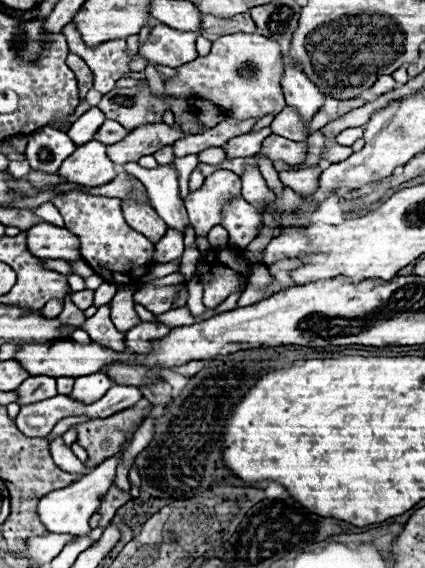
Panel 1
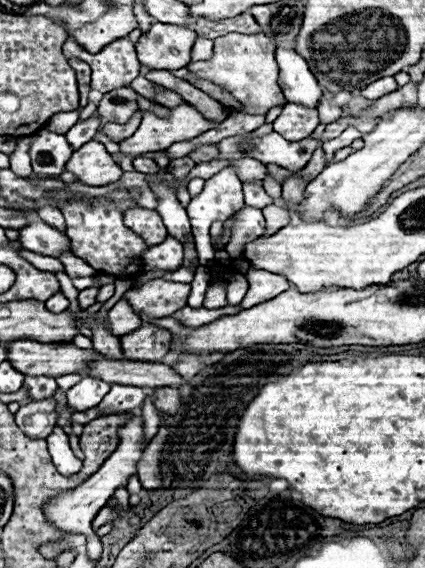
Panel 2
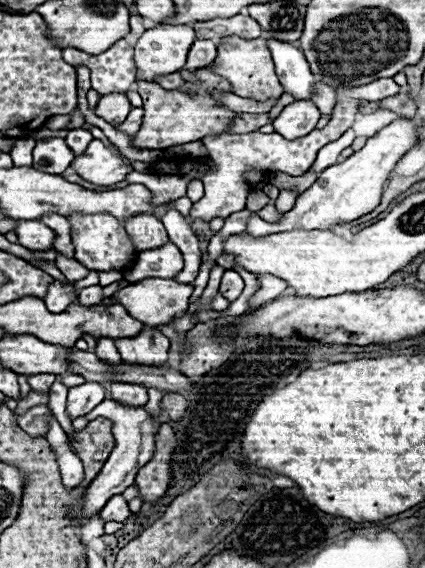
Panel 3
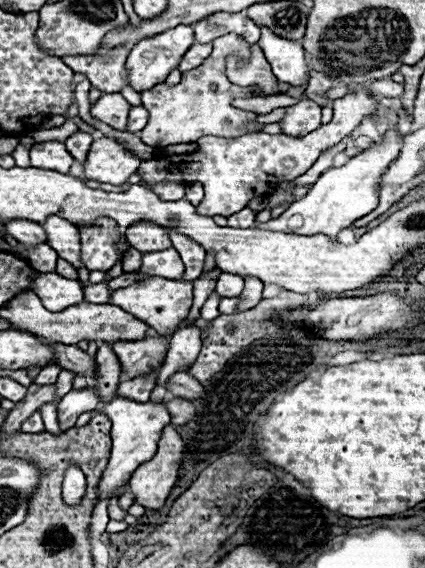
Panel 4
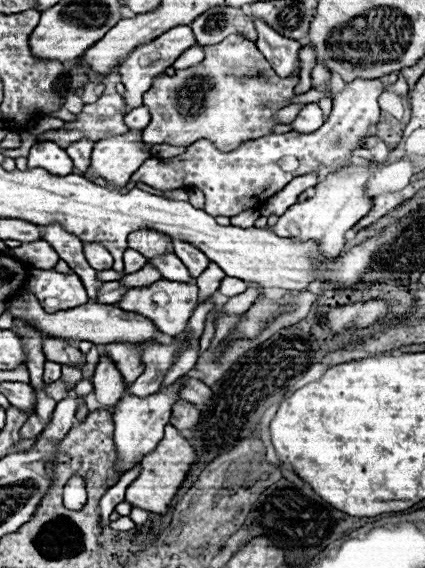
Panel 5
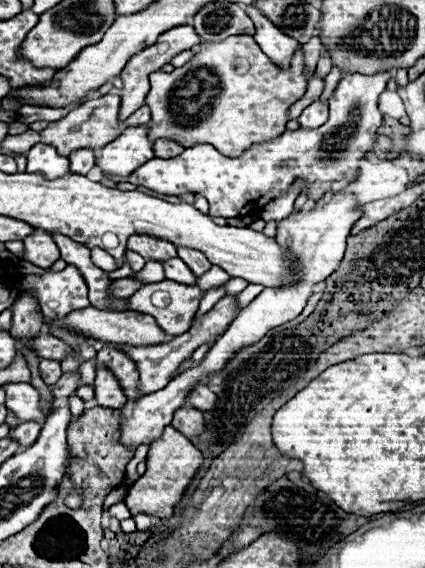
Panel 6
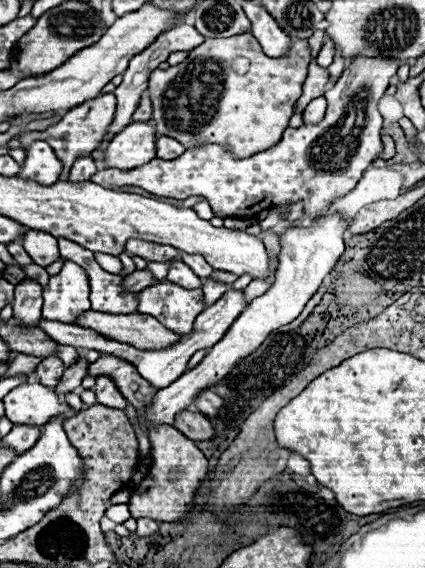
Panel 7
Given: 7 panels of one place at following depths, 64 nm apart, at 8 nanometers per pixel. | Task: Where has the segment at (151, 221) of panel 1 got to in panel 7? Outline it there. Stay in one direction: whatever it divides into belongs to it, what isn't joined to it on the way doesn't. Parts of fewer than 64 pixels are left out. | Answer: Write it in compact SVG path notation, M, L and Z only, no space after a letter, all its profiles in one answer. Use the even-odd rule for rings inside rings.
M130 238L126 242L126 252L150 262L170 262L178 256L178 250L168 244L156 244L156 242L146 242L138 238Z

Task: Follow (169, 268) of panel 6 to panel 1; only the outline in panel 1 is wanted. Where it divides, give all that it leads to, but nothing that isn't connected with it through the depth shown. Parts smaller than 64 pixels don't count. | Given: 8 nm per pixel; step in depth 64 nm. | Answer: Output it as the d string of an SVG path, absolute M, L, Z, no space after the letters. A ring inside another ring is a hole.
M168 228L166 234L162 236L160 242L156 242L156 264L164 264L164 262L172 262L176 258L180 258L184 252L184 234L178 230Z

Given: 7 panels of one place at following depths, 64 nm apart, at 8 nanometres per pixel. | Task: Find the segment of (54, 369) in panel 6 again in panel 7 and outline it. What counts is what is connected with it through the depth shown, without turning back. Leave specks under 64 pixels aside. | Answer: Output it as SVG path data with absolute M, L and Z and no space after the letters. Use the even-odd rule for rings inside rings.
M50 356L50 358L44 358L38 366L36 366L36 376L40 378L40 384L48 386L48 388L54 388L60 380L64 372L64 364L60 358L56 356Z

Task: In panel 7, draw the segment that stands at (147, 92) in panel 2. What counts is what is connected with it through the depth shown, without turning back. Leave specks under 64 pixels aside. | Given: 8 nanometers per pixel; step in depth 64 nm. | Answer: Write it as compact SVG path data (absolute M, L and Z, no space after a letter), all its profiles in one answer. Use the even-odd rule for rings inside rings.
M250 32L230 38L206 38L182 64L150 74L148 96L154 108L156 136L176 138L186 148L222 144L232 148L236 158L270 148L288 128L308 64L310 50L306 40L294 40L284 58L270 58Z

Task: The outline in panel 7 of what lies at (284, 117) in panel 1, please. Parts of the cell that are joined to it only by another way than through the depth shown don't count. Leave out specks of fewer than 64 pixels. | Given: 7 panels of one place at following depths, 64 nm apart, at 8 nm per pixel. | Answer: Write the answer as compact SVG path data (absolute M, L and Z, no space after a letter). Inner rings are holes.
M320 96L304 108L302 118L304 118L304 124L318 124L324 118L324 114L326 114L326 98Z

